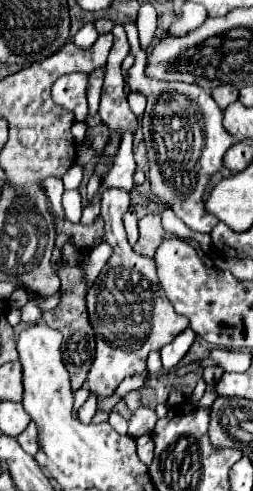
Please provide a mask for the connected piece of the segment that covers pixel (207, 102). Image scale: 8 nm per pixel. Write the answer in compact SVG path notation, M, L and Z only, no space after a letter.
M125 23L123 27L135 57L135 65L129 69L129 89L147 97L141 127L151 165L151 189L157 199L167 203L189 229L211 233L219 221L205 213L203 195L209 177L223 165L223 155L233 145L233 137L223 127L223 111L215 105L213 97L197 85L165 83L145 77L145 51L139 45L137 27L135 23Z

